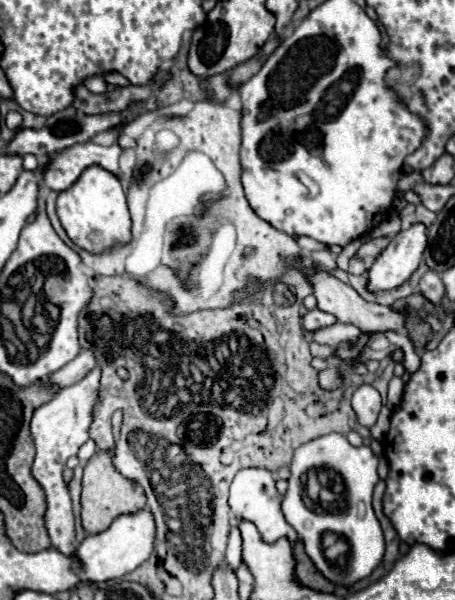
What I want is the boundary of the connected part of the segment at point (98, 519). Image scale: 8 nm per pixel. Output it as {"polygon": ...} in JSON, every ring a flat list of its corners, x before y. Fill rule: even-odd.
{"polygon":[[96,453,84,467,80,505,82,505,84,531,88,535,96,535,96,533,106,531,116,517,138,513,146,505,146,497,140,485,132,485,132,481,124,481,124,477,120,477,120,473,112,469,112,461,108,453]]}

